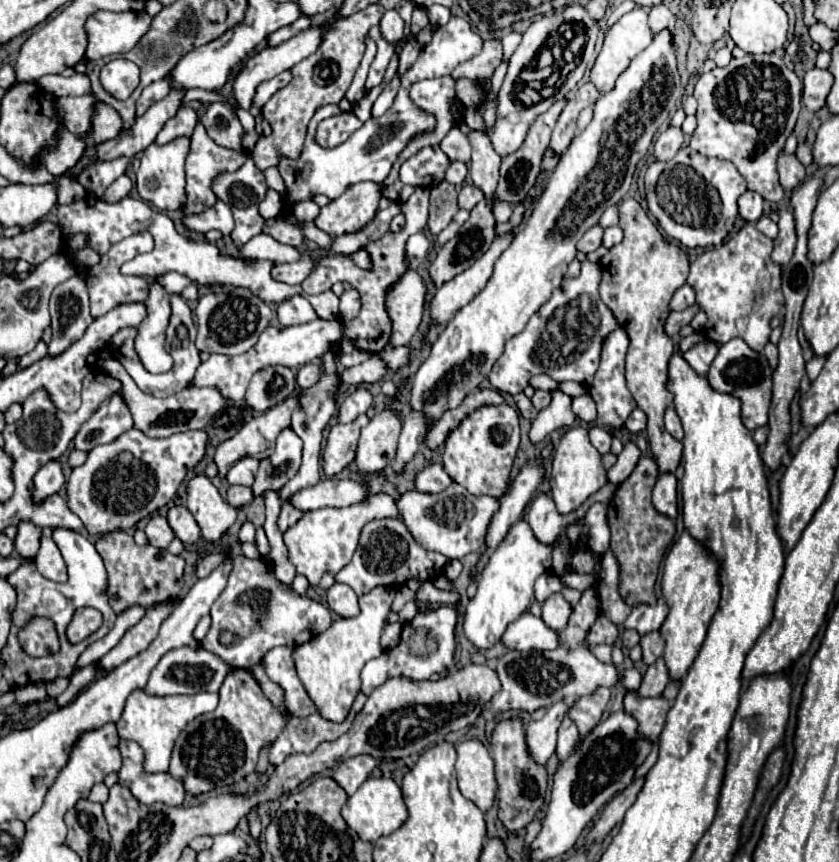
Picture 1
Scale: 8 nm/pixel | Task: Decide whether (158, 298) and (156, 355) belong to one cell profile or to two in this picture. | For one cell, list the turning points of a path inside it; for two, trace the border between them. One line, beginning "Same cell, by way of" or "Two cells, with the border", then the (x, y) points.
Same cell, by way of (147, 343)

